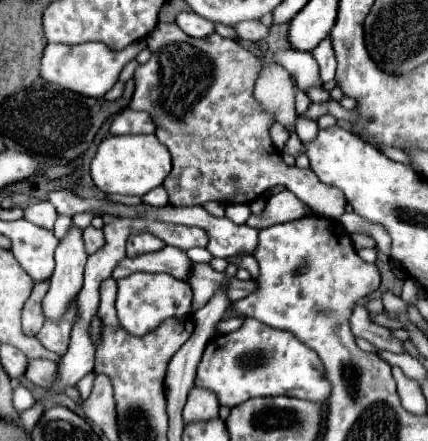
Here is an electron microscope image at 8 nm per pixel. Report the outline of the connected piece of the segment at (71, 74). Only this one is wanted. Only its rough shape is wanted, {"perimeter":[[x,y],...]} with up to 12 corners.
{"perimeter":[[48,44],[42,78],[102,98],[144,48]]}

